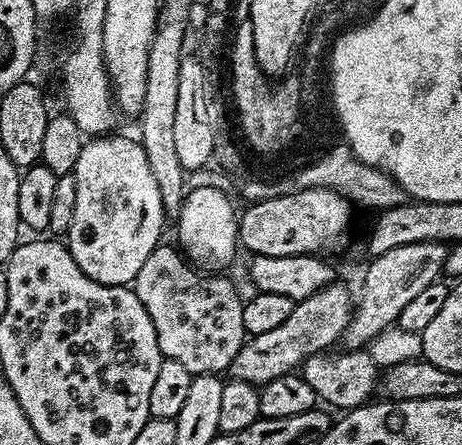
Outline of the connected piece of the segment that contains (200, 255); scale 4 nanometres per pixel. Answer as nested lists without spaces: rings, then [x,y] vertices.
[[[200,185],[197,189],[189,188],[184,195],[184,202],[180,213],[174,218],[176,225],[176,237],[178,248],[185,258],[195,268],[209,274],[220,275],[231,266],[233,259],[238,256],[240,245],[240,223],[238,220],[238,209],[232,206],[232,201],[216,185]]]

